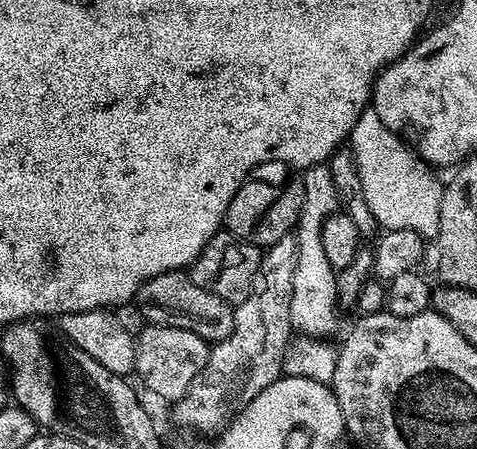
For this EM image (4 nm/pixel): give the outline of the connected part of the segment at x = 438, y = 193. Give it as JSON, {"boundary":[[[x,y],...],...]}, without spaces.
{"boundary":[[[369,108],[358,116],[350,135],[350,151],[360,175],[361,189],[376,192],[374,211],[379,227],[385,231],[408,229],[425,240],[434,240],[441,220],[443,183],[400,135],[382,124],[378,112]]]}

